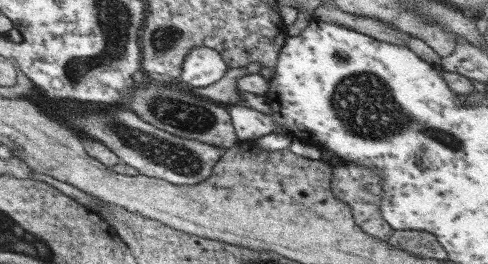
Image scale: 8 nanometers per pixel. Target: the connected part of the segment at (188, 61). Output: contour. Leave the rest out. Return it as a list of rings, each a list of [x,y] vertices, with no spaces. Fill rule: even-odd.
[[[192,47],[182,61],[178,83],[188,87],[208,87],[228,71],[226,63],[222,63],[218,53],[210,51],[210,47]]]

